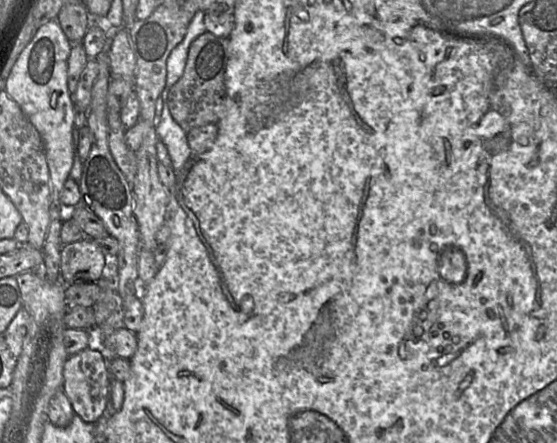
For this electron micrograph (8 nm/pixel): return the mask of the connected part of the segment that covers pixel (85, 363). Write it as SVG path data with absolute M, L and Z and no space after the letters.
M97 343L70 356L64 365L62 390L70 400L74 412L85 422L97 423L107 413L110 382L107 355Z

